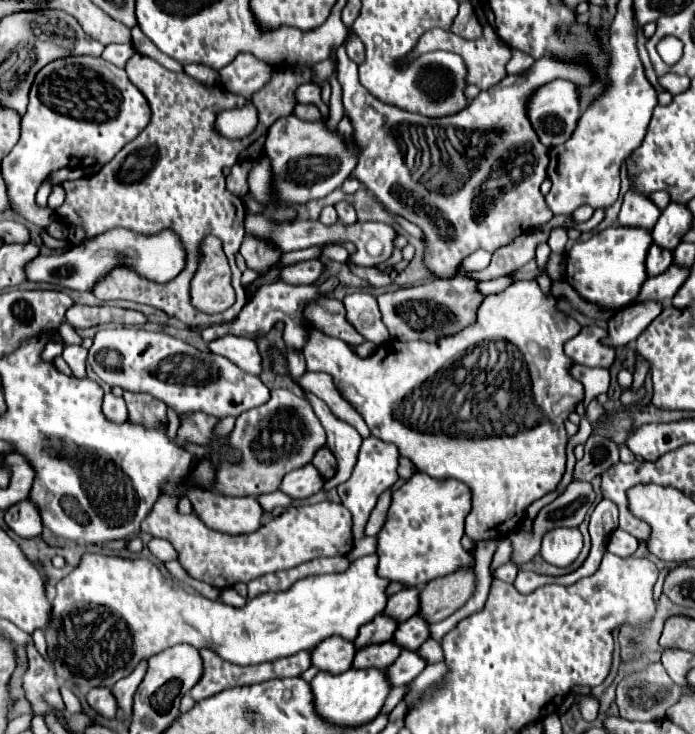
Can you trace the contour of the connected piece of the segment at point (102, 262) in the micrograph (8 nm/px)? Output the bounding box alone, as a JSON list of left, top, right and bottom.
[28,228,186,292]

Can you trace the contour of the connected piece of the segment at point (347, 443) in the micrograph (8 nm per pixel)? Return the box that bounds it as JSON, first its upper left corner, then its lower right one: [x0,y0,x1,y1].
[306,394,362,490]

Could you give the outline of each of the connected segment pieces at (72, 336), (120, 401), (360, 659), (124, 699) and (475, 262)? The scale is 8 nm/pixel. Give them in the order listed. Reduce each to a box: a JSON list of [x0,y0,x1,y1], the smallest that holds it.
[[58,322,82,344],[102,392,128,422],[354,642,402,670],[112,660,148,718],[462,250,492,270]]

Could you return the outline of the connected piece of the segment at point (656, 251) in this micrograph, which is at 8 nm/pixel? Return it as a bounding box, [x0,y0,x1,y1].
[646,244,672,276]

